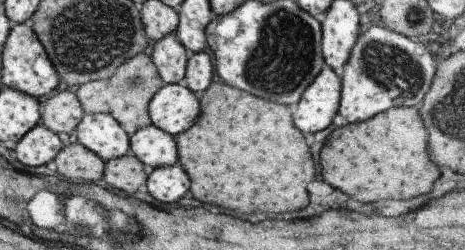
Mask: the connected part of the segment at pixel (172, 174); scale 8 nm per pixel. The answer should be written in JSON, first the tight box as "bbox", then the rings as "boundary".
{"bbox":[144,163,191,204],"boundary":[[[179,163],[172,166],[158,167],[149,171],[144,189],[156,200],[174,204],[191,190],[191,180],[186,176]]]}

